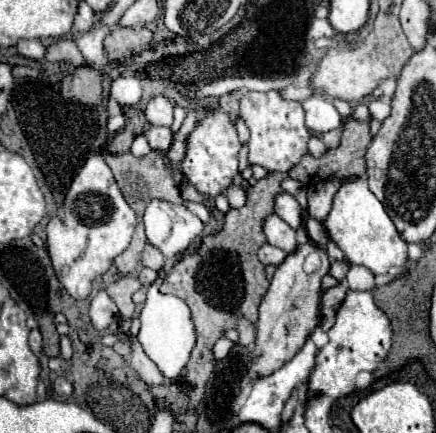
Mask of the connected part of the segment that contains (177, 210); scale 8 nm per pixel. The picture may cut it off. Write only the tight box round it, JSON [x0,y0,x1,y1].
[144,200,202,256]

